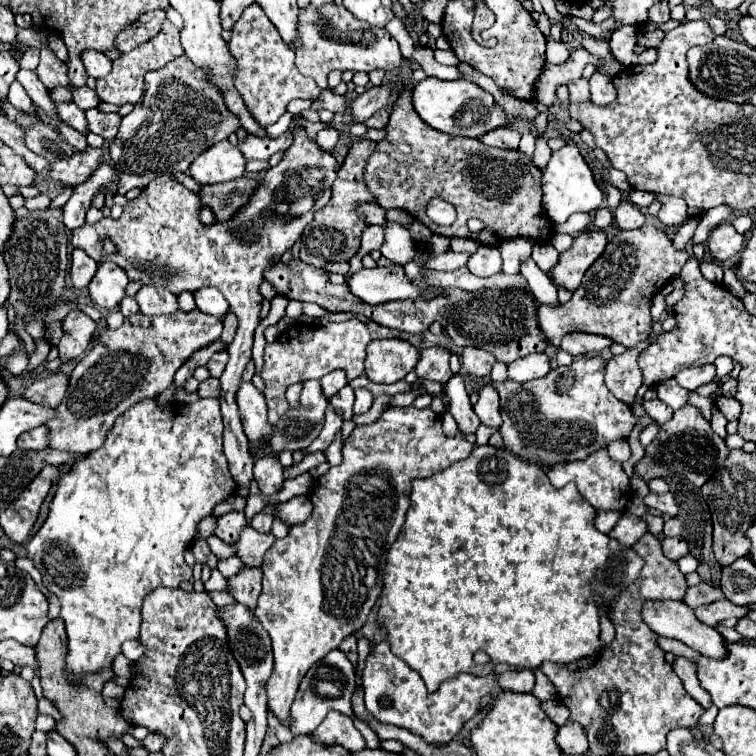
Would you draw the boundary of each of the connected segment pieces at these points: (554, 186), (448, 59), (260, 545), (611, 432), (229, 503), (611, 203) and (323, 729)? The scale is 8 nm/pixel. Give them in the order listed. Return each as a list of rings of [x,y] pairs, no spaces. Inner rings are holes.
[[[568,144],[552,154],[548,166],[544,168],[542,176],[542,190],[544,190],[544,208],[554,224],[564,224],[570,214],[574,212],[594,212],[604,202],[604,192],[594,180],[594,174],[586,160],[582,158],[580,150],[574,144]]]
[[[434,50],[434,58],[440,64],[452,64],[452,66],[458,66],[458,62],[460,62],[452,50]]]
[[[246,528],[242,532],[242,540],[238,540],[236,548],[238,548],[238,556],[248,564],[248,566],[256,566],[260,568],[264,564],[264,554],[266,550],[270,550],[270,546],[274,544],[274,536],[272,534],[262,534],[256,532],[254,528]]]
[[[584,356],[576,358],[570,366],[552,368],[544,378],[522,384],[512,380],[496,384],[500,394],[500,434],[504,446],[522,460],[552,468],[560,462],[584,460],[598,448],[628,438],[636,420],[632,408],[606,388],[604,366],[604,358]]]
[[[232,494],[232,496],[228,496],[226,502],[222,502],[218,508],[214,508],[212,516],[222,516],[222,514],[226,514],[226,512],[232,512],[232,510],[244,510],[244,508],[246,508],[246,498],[238,496],[238,494]]]
[[[604,181],[604,184],[605,184],[605,192],[607,192],[606,204],[609,209],[616,209],[622,201],[622,194],[617,188],[611,186],[606,181]]]
[[[328,712],[326,720],[320,724],[318,730],[312,732],[314,738],[322,744],[340,744],[350,752],[360,752],[366,748],[362,734],[356,730],[350,716],[342,712]]]

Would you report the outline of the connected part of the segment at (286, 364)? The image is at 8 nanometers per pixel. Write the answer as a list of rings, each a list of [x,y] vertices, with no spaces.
[[[352,318],[348,322],[330,322],[324,326],[308,324],[308,326],[294,326],[288,328],[274,340],[272,344],[266,344],[264,352],[264,370],[262,380],[266,382],[266,404],[268,404],[268,420],[270,424],[276,424],[288,410],[286,390],[288,386],[296,382],[306,382],[310,378],[322,378],[324,374],[342,368],[342,362],[346,360],[364,360],[366,358],[366,346],[370,342],[370,332],[366,324],[358,318]]]

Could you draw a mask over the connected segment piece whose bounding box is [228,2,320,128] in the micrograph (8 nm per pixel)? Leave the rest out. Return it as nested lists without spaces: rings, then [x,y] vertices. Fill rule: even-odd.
[[[250,4],[240,20],[232,28],[230,38],[230,52],[238,62],[238,76],[234,80],[238,92],[242,94],[248,110],[260,122],[260,126],[272,126],[284,112],[290,100],[294,98],[308,98],[316,100],[320,88],[314,78],[300,74],[294,62],[294,52],[286,48],[284,40],[280,38],[274,24],[264,16],[260,4]]]

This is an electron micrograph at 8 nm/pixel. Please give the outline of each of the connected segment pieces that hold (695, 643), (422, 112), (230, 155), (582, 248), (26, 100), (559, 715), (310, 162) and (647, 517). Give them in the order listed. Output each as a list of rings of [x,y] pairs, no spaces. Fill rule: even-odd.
[[[674,600],[646,602],[644,610],[642,610],[642,618],[646,618],[646,624],[654,632],[658,632],[660,636],[676,638],[676,640],[684,642],[686,646],[690,646],[692,650],[700,652],[702,656],[710,656],[714,660],[724,660],[728,656],[728,642],[726,642],[726,638],[714,626],[700,624],[700,620],[696,618],[694,610],[688,604],[684,604],[684,602],[674,602]]]
[[[424,78],[416,82],[412,90],[412,102],[418,112],[418,116],[432,128],[442,130],[446,134],[454,136],[470,136],[478,138],[482,132],[488,132],[490,128],[504,126],[504,112],[500,106],[494,104],[494,98],[484,92],[480,86],[468,82],[468,80],[440,80],[440,78]]]
[[[222,140],[202,152],[190,164],[190,176],[198,184],[222,184],[242,178],[246,172],[244,154],[228,140]]]
[[[588,230],[574,238],[570,250],[560,254],[560,260],[550,274],[550,278],[570,290],[576,290],[586,270],[598,260],[598,256],[606,250],[608,236],[604,230]]]
[[[14,80],[10,84],[10,94],[8,94],[8,102],[18,108],[24,110],[24,114],[28,116],[28,112],[36,112],[36,106],[32,104],[32,98],[26,94],[26,90],[22,88],[22,84],[18,80]]]
[[[550,700],[550,702],[544,702],[542,708],[546,710],[546,714],[552,718],[552,722],[556,722],[558,726],[564,726],[568,722],[568,714],[570,710],[560,702],[560,700]]]
[[[304,126],[292,128],[292,144],[284,152],[284,158],[278,166],[270,168],[268,176],[264,178],[262,186],[256,194],[248,200],[241,210],[229,222],[218,224],[204,224],[200,220],[202,202],[200,196],[186,186],[182,186],[174,176],[162,174],[154,178],[142,194],[124,206],[120,220],[102,218],[96,224],[84,224],[72,232],[72,244],[76,248],[84,248],[96,262],[112,260],[120,268],[126,270],[130,280],[140,280],[144,284],[168,288],[174,294],[180,292],[196,292],[204,286],[218,288],[224,298],[228,300],[232,312],[238,318],[238,332],[234,342],[228,348],[230,360],[226,364],[224,374],[220,376],[222,382],[222,418],[224,418],[224,454],[230,464],[230,472],[238,486],[248,486],[252,480],[252,466],[254,458],[248,450],[248,438],[244,434],[244,426],[240,420],[236,392],[240,386],[240,376],[246,364],[252,360],[252,342],[254,330],[260,324],[260,308],[262,308],[262,294],[260,284],[264,282],[264,272],[276,264],[284,252],[292,250],[296,240],[301,238],[304,228],[313,220],[314,212],[306,212],[292,222],[282,222],[274,216],[274,204],[280,200],[278,194],[284,190],[284,180],[288,172],[302,172],[306,168],[320,168],[324,172],[322,180],[322,194],[314,202],[314,210],[320,210],[328,204],[332,194],[332,184],[336,180],[336,158],[322,150],[316,144],[316,138],[310,138]],[[252,234],[260,234],[260,240],[254,240]],[[162,270],[168,270],[170,276],[164,276]]]
[[[645,514],[642,519],[648,524],[648,531],[657,536],[663,530],[664,519],[662,516],[654,516],[651,514]]]

